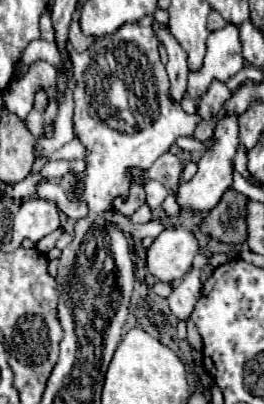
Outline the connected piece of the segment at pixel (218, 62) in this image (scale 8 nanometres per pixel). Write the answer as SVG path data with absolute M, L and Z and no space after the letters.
M227 23L223 29L209 33L203 67L201 71L189 73L189 87L187 87L189 97L201 97L211 81L215 79L227 81L241 67L243 67L243 55L241 55L239 27Z

